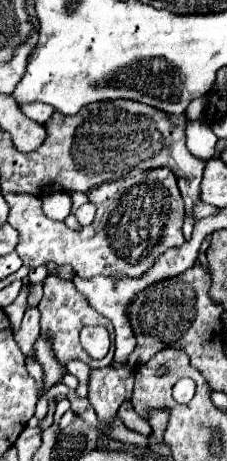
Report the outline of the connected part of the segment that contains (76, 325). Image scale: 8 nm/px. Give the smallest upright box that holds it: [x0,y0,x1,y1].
[37,276,115,368]

